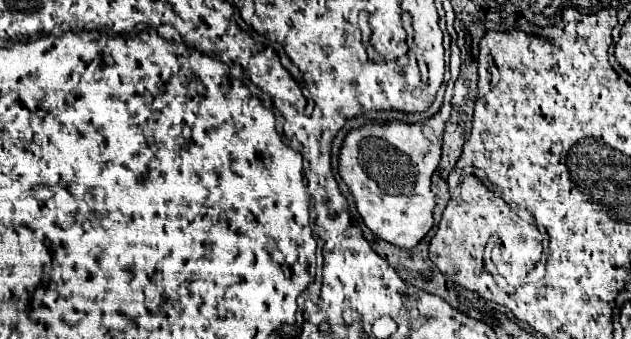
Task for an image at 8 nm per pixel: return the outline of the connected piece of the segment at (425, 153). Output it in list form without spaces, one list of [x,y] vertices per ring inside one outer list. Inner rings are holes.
[[[454,79],[448,81],[440,111],[424,123],[402,123],[396,119],[388,123],[366,123],[348,131],[340,149],[338,173],[354,197],[360,217],[376,237],[400,249],[412,249],[434,223],[432,211],[436,201],[430,191],[430,177],[440,163],[442,131],[450,117],[452,83]],[[384,143],[394,149],[384,149]]]

